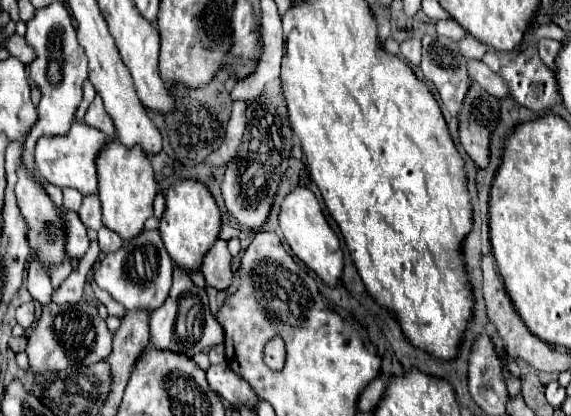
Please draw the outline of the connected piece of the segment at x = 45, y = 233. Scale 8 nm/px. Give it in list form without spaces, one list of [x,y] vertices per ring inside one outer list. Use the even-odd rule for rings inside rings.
[[[20,165],[20,171],[18,171],[16,199],[18,199],[18,207],[20,207],[22,215],[28,221],[28,241],[30,241],[30,247],[32,247],[32,251],[40,253],[42,267],[46,269],[52,263],[60,263],[60,259],[64,259],[64,255],[66,255],[64,253],[64,237],[62,237],[60,227],[58,227],[58,223],[60,223],[60,209],[52,205],[52,201],[48,199],[48,195],[44,193],[44,189],[40,185],[40,179],[36,175],[28,173],[24,165]]]

